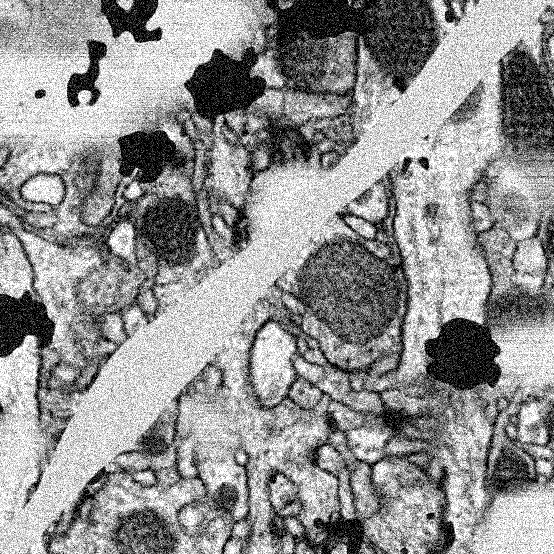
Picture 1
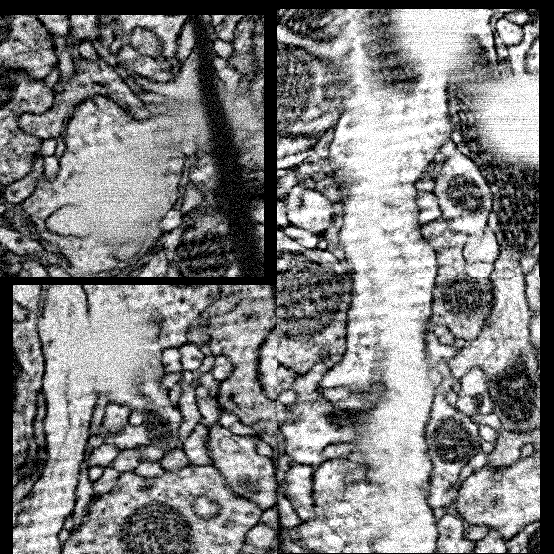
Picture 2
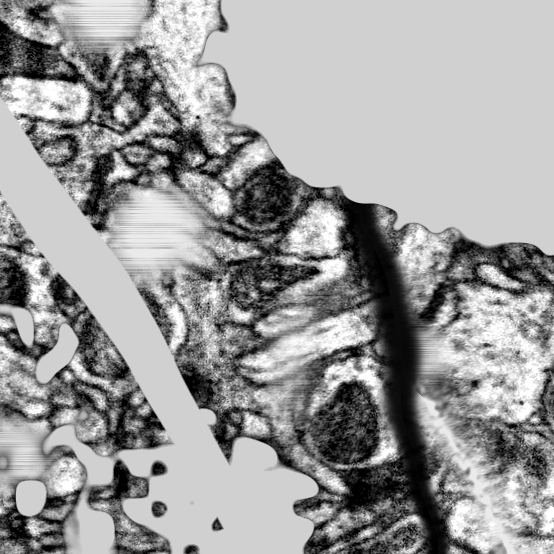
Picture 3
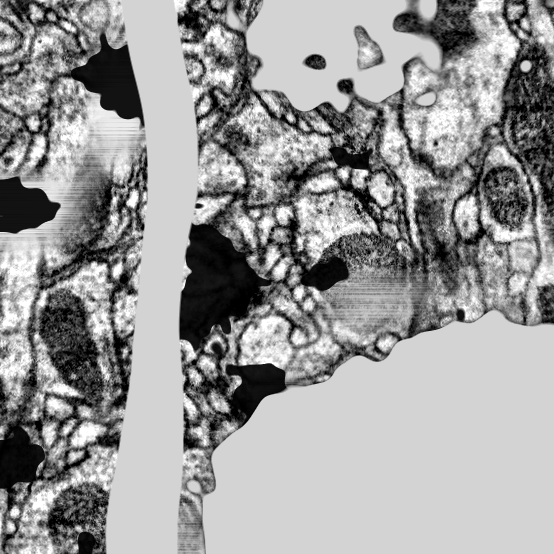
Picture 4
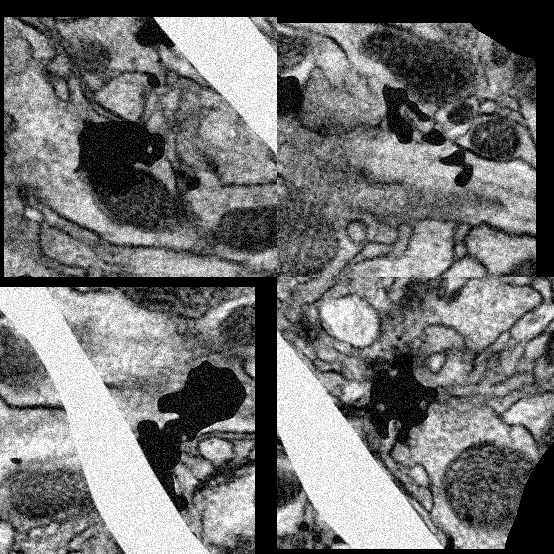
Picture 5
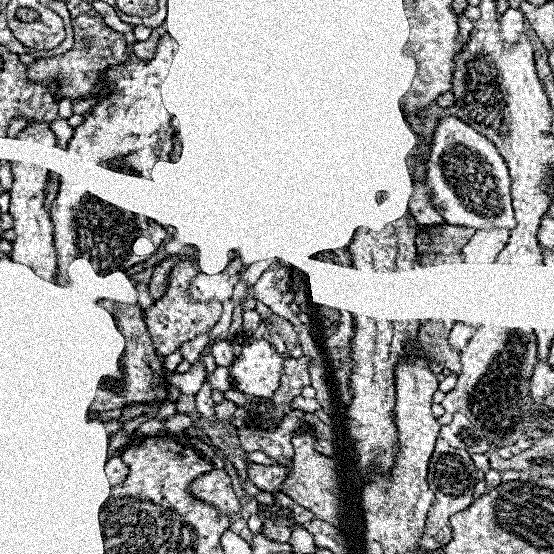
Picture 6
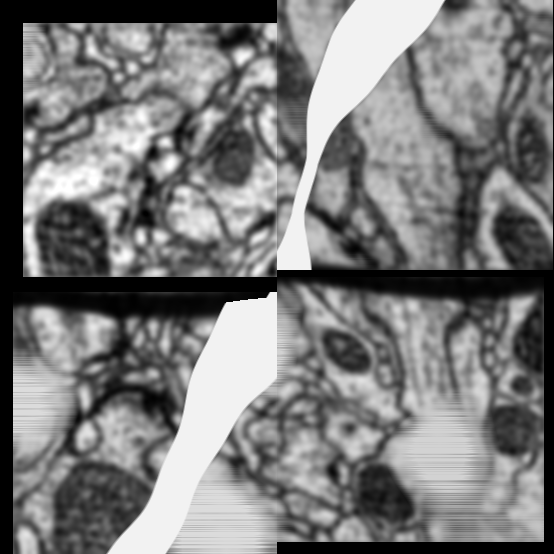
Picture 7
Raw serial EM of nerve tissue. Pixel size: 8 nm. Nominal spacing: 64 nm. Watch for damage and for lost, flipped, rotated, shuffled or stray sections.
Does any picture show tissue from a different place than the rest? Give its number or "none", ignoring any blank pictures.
3

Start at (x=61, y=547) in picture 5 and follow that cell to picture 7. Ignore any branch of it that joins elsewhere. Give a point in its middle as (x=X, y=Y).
(x=271, y=129)

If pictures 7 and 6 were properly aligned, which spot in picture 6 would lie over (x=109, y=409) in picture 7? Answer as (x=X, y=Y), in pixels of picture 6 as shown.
(x=138, y=445)

